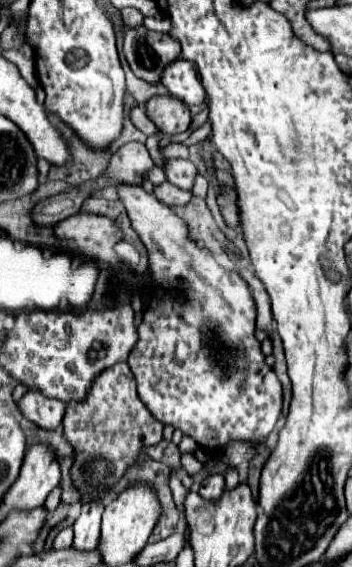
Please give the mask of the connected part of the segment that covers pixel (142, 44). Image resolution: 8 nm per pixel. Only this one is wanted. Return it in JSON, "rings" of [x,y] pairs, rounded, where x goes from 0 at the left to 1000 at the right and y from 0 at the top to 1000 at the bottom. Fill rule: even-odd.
{"rings":[[[395,46],[355,53],[349,92],[389,138],[423,148],[446,148],[469,116],[514,99],[514,81],[480,60]]]}

